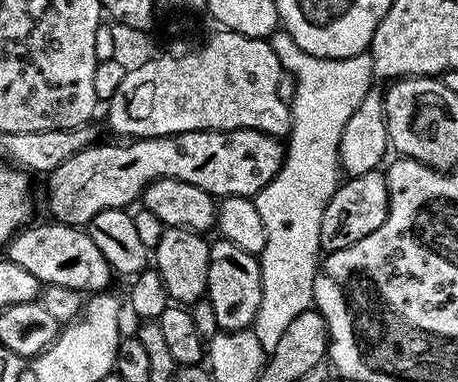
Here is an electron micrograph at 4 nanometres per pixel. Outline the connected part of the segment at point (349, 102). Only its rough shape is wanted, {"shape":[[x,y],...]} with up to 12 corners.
{"shape":[[270,43],[296,79],[278,174],[254,197],[266,226],[271,354],[313,307],[322,214],[342,183],[342,132],[374,84],[371,55]]}

